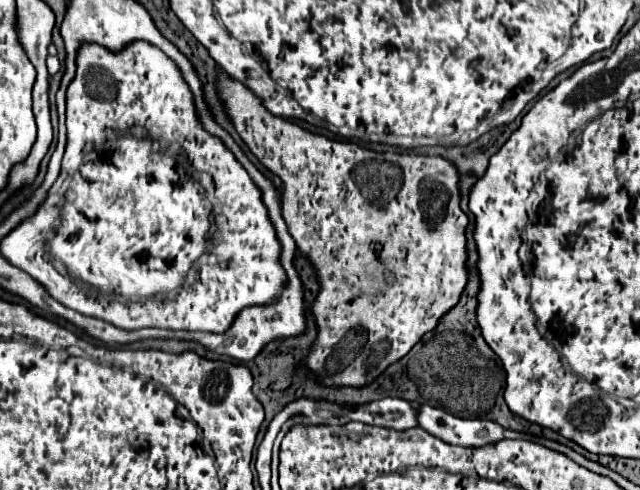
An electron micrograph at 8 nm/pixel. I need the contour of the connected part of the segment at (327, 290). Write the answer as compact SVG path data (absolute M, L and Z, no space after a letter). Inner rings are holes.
M225 73L219 75L219 95L225 101L227 113L235 123L237 133L241 135L241 139L249 145L249 149L255 153L255 157L275 175L279 175L283 179L283 217L289 225L289 233L293 235L293 239L297 241L297 247L301 253L305 253L309 257L309 261L313 263L313 267L317 269L319 275L319 283L321 283L321 293L317 297L317 303L313 303L311 311L315 315L315 323L319 329L317 341L313 343L313 349L309 353L309 357L305 359L307 367L317 375L317 379L325 385L353 385L353 387L363 387L367 383L371 383L383 369L387 369L391 363L399 361L403 355L407 355L411 351L411 347L431 329L435 329L439 317L443 313L447 313L461 297L465 283L467 283L467 271L465 271L465 227L467 227L467 215L461 211L459 207L459 187L457 187L457 169L453 167L451 161L443 159L443 157L421 157L415 153L375 153L369 149L361 149L355 143L341 143L341 141L333 141L327 139L325 135L317 135L311 131L303 131L299 125L285 121L281 117L271 115L261 101L241 83L229 79ZM357 183L363 183L363 193L357 187ZM354 292L354 297L347 300L349 293ZM359 323L359 335L347 335L351 329L355 329L355 325Z

